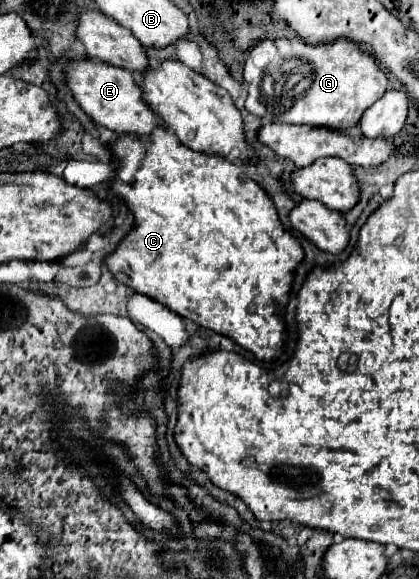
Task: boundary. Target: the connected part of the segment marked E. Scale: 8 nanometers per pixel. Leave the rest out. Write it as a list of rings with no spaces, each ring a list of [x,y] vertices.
[[[74,61],[68,63],[66,71],[68,87],[74,93],[74,99],[80,103],[80,107],[102,127],[118,133],[118,135],[150,135],[158,125],[156,113],[150,109],[150,105],[144,99],[142,89],[136,85],[134,75],[130,71],[124,71],[120,67],[100,63],[100,61]]]

